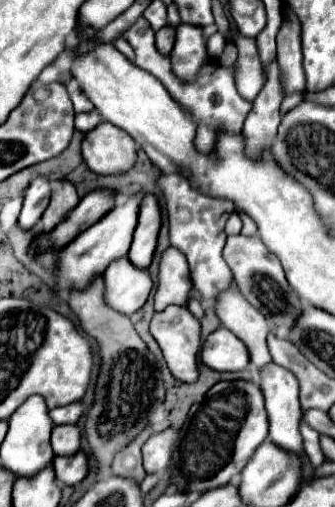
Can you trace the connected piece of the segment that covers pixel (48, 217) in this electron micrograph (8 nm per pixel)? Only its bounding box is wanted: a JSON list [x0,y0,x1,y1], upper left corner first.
[41,181,81,233]

